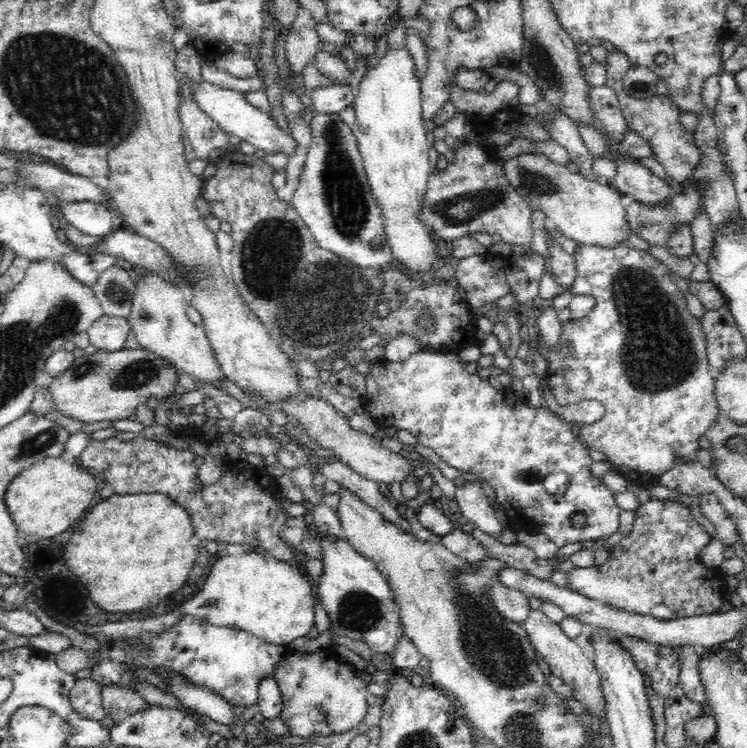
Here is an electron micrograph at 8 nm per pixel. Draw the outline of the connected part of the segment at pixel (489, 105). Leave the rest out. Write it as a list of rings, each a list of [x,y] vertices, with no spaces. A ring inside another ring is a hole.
[[[502,80],[491,93],[477,93],[458,85],[450,93],[452,104],[458,112],[469,116],[478,114],[481,117],[508,109],[511,100],[519,96],[519,86],[509,80]]]

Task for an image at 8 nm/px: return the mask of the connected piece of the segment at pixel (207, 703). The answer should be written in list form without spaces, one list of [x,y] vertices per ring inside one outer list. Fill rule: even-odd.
[[[177,681],[172,684],[172,688],[168,691],[170,691],[184,707],[196,711],[198,715],[209,716],[214,722],[219,722],[230,727],[238,720],[235,707],[222,696],[214,695],[214,693],[204,691],[204,689],[186,686],[182,681]]]

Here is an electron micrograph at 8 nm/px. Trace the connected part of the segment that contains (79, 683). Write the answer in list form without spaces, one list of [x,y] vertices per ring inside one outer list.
[[[88,678],[76,680],[69,700],[73,710],[82,717],[100,721],[106,716],[102,707],[101,686]]]

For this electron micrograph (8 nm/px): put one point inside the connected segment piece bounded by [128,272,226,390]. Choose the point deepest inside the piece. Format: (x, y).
(158, 317)

